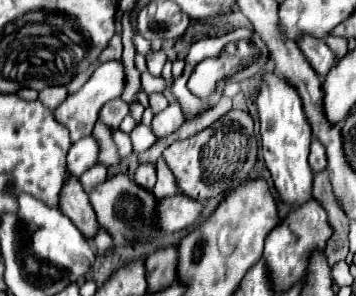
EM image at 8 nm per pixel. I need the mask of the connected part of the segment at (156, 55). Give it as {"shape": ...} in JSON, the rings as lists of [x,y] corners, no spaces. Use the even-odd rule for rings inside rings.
{"shape":[[[154,51],[146,56],[148,71],[153,76],[161,76],[162,69],[167,61],[166,54],[162,51]]]}

